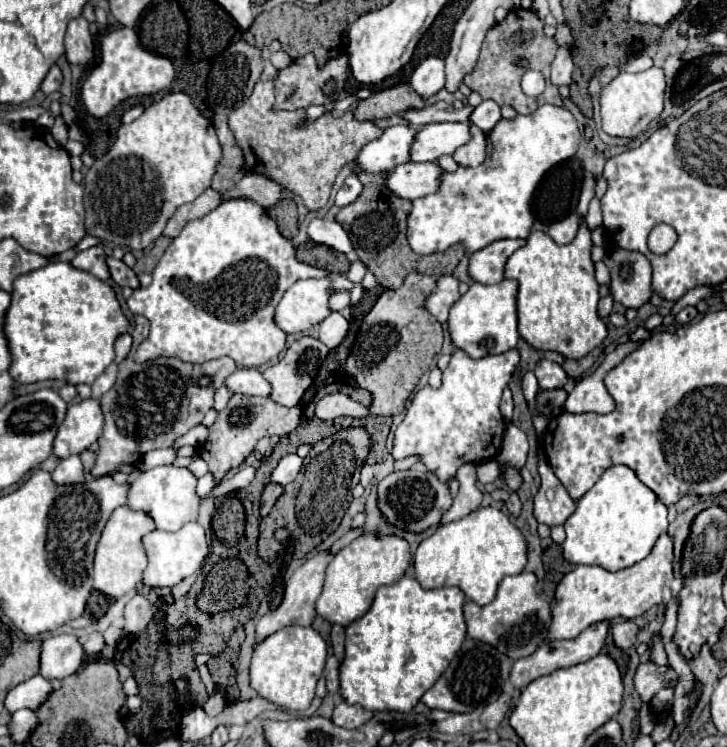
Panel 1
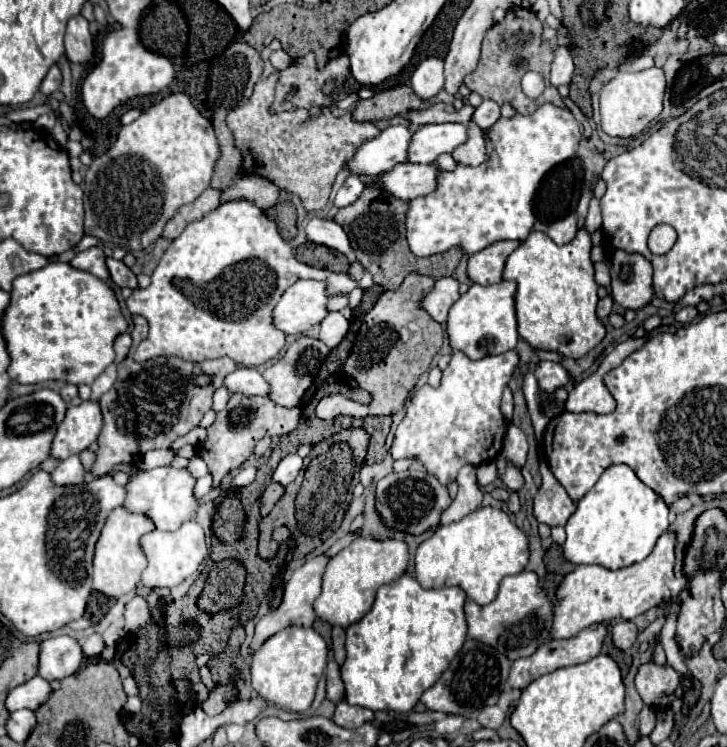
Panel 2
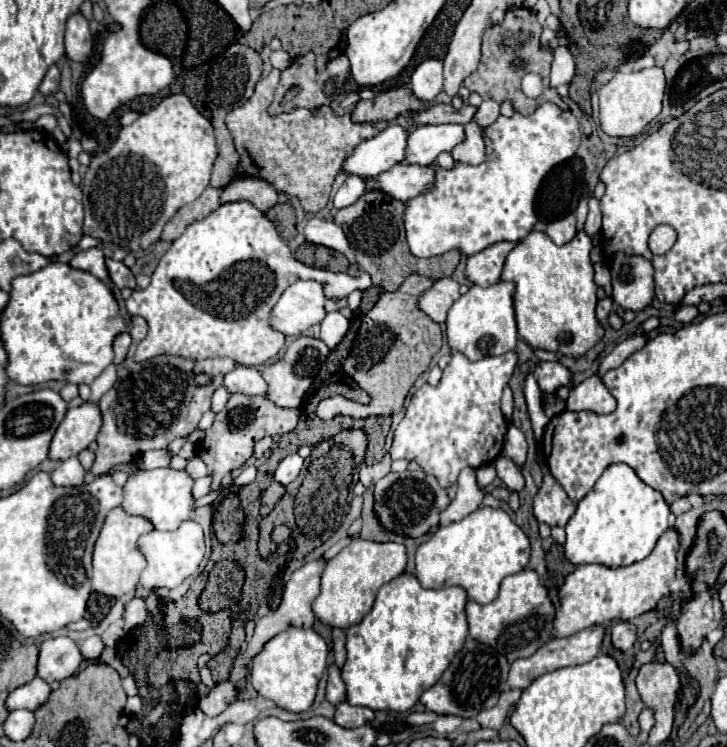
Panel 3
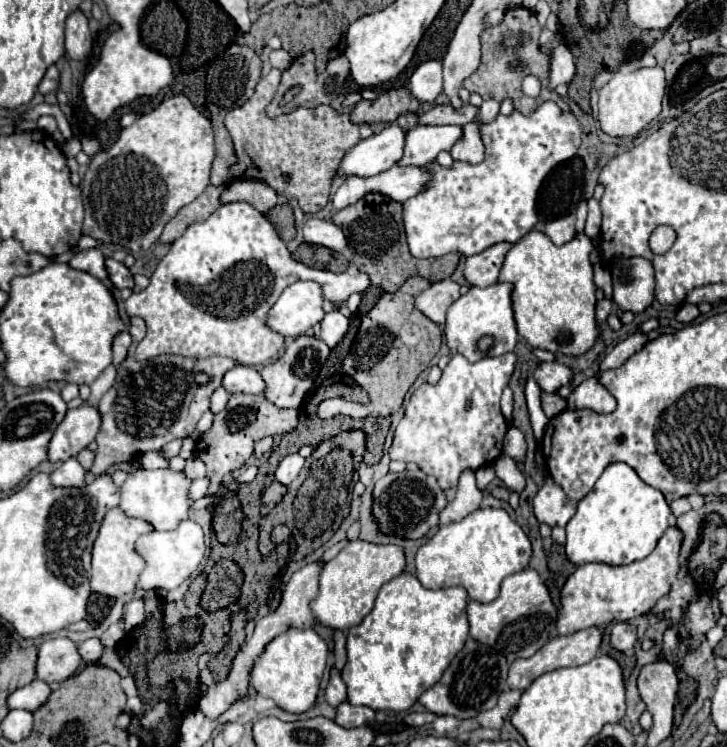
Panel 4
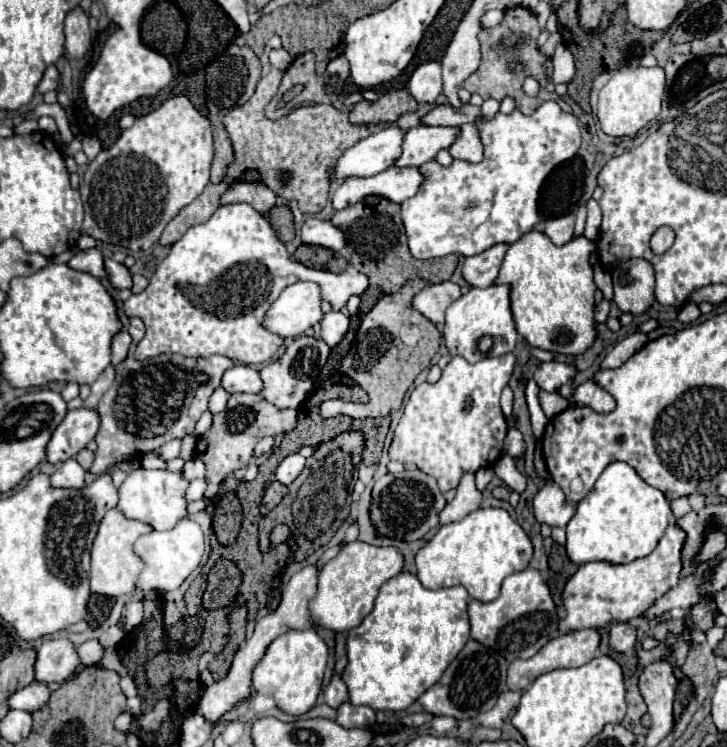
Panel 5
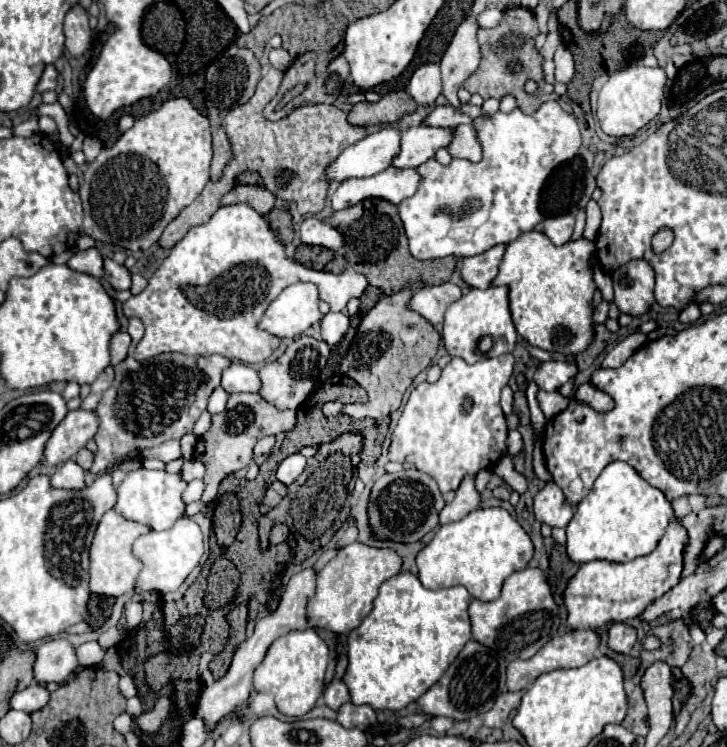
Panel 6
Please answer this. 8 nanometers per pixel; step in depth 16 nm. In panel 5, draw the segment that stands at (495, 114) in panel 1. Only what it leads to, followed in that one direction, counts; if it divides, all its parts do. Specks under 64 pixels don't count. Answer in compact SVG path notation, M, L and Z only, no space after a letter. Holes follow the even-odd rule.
M484 100L484 104L480 106L480 120L492 120L492 116L496 116L496 112L498 112L498 108L500 108L500 102L498 100Z

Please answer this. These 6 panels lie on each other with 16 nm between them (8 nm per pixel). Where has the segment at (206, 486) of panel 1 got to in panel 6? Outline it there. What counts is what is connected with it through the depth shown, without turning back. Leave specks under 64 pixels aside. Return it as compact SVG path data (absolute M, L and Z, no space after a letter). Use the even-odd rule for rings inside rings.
M192 480L192 482L188 484L186 492L184 492L184 500L186 500L188 504L190 504L190 502L196 502L196 500L200 500L200 498L202 498L202 492L204 492L204 488L206 488L204 480Z

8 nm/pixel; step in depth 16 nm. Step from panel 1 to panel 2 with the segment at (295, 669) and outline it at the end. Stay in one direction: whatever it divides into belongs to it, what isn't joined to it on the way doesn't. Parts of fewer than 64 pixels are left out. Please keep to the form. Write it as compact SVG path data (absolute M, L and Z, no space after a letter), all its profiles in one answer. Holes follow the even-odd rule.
M288 626L278 634L270 636L266 642L262 642L262 646L252 654L252 664L250 664L252 688L262 698L274 702L278 708L290 712L302 712L310 708L314 700L316 684L324 672L326 656L328 656L328 646L316 630L302 626Z

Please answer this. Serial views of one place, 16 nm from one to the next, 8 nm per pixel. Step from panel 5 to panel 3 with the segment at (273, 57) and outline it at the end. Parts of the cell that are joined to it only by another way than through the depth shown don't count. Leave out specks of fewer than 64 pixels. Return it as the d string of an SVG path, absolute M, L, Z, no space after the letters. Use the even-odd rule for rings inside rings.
M276 50L276 52L272 52L272 54L270 54L270 62L272 62L272 66L274 66L274 68L284 70L284 68L288 68L288 66L292 64L292 58L290 58L284 50Z

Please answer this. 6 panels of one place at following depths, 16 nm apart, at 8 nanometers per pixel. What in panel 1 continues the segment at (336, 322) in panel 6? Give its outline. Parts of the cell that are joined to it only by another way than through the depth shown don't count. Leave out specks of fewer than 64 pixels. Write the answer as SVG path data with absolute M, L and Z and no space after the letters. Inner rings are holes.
M332 312L328 318L320 322L318 340L328 348L336 348L344 340L346 332L348 332L348 320L340 312Z

